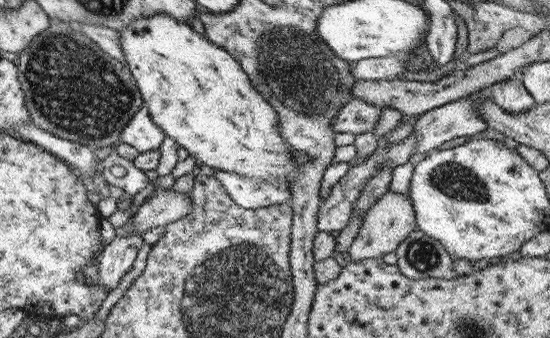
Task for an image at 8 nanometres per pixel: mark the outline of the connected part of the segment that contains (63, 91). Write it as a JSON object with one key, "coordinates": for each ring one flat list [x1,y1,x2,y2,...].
{"coordinates":[[52,19,49,27,35,36,27,48,17,53,19,55,20,63,17,62,16,66,19,68,21,90,25,92,25,107,30,122,54,136,77,142,92,150,105,148,116,142,121,143,124,128,144,106,130,68,102,51,97,43,77,28,71,28,65,21]]}

